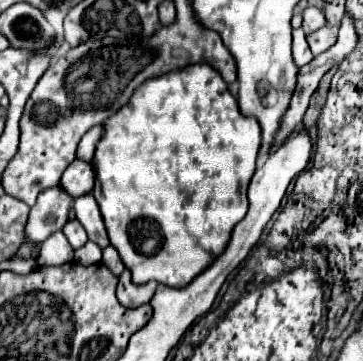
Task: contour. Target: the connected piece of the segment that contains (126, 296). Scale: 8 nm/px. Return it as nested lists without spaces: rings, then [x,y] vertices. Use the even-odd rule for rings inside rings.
[[[124,271],[118,281],[118,291],[116,297],[124,307],[140,307],[144,303],[150,303],[150,297],[154,297],[158,283],[148,281],[146,285],[134,285],[130,281],[130,273]]]

